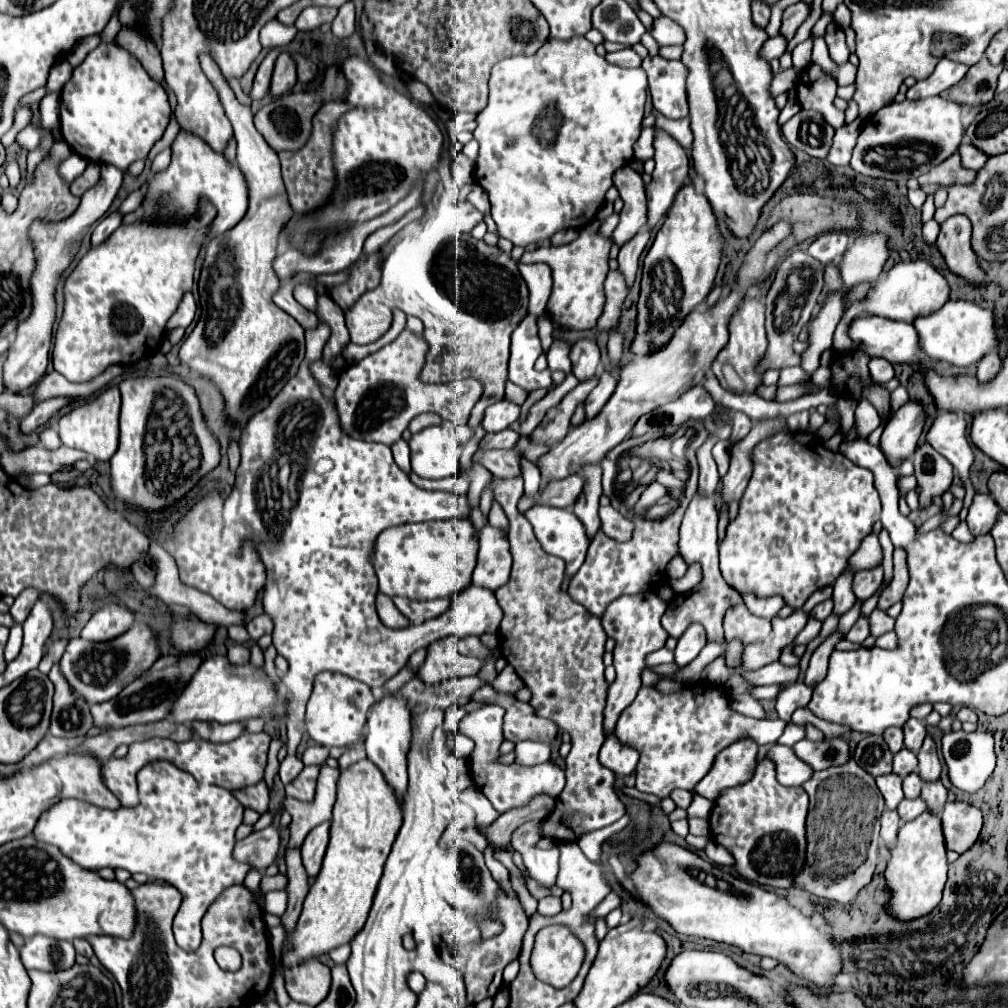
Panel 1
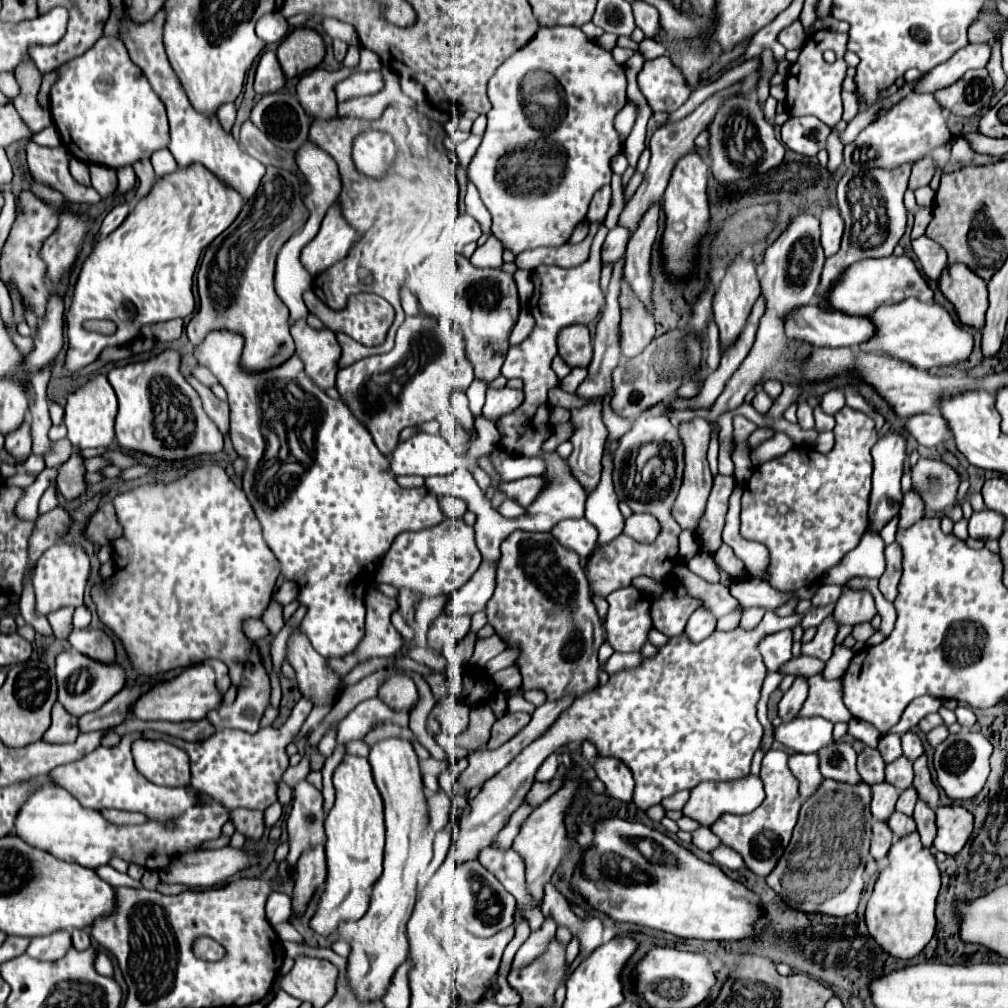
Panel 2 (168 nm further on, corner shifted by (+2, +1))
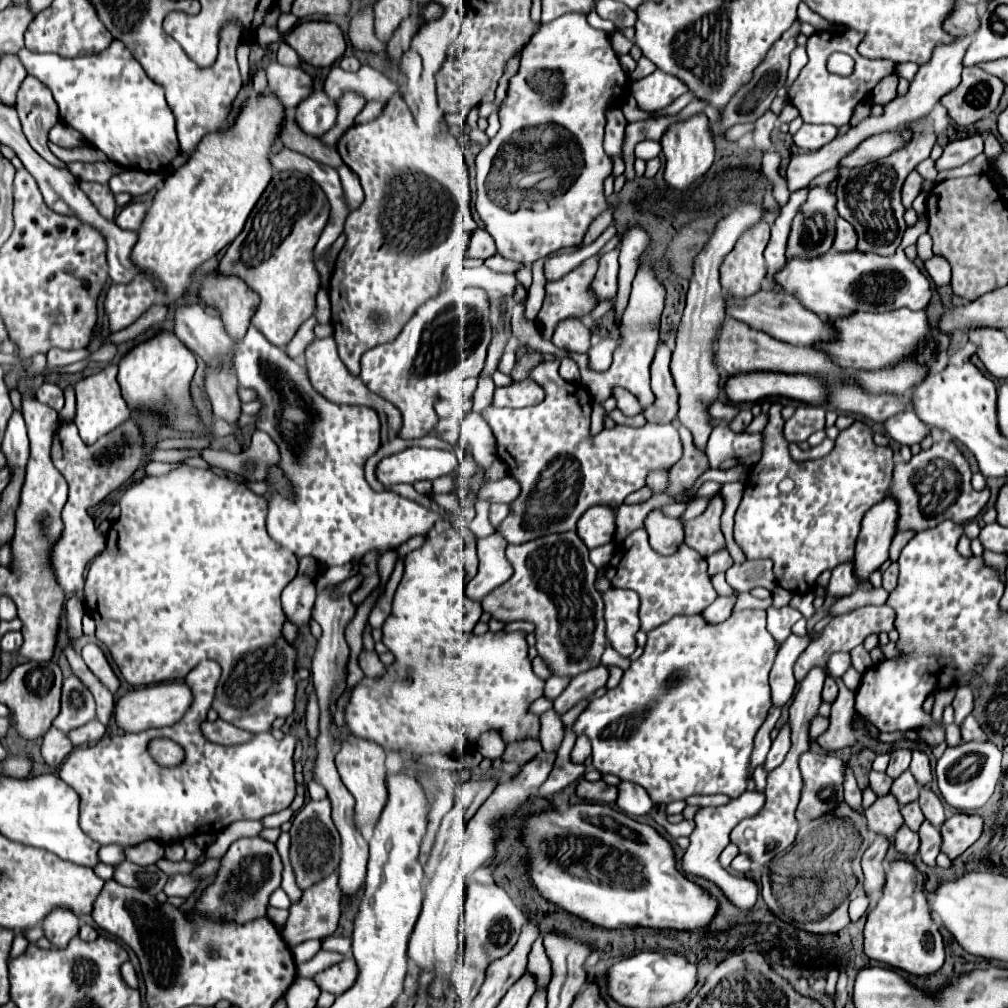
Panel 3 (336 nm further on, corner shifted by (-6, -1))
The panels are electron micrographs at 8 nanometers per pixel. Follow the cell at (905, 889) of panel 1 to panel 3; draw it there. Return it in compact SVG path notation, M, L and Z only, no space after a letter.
M906 860L886 864L886 886L878 906L868 914L864 928L864 954L892 968L916 976L936 974L946 960L938 924L930 916L920 870Z

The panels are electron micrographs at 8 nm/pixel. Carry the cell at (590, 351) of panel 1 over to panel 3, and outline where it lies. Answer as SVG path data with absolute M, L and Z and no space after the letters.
M566 318L554 330L552 344L568 352L588 352L590 350L590 328L586 328L578 318Z

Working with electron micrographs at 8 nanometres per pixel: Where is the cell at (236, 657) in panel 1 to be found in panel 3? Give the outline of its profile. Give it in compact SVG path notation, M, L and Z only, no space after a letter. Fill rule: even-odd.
M212 660L200 662L184 682L190 684L194 692L194 704L178 724L144 730L138 734L120 734L116 738L104 736L98 744L88 748L74 748L70 756L60 766L60 778L70 784L80 796L80 828L100 846L106 844L122 844L122 846L136 846L148 840L158 840L162 844L176 842L186 836L206 834L206 832L220 832L236 820L260 820L268 814L280 812L290 806L296 794L294 784L294 764L292 754L296 740L292 736L284 736L284 740L276 740L270 732L256 734L254 740L240 746L218 746L208 742L202 732L200 724L210 710L214 690L220 678L220 666ZM154 738L170 738L184 750L184 760L178 766L160 766L148 752L148 744Z

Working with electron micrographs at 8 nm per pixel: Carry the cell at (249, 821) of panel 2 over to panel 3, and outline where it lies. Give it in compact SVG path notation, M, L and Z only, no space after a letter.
M258 836L236 840L222 856L214 882L202 892L192 910L210 912L214 920L238 920L238 924L246 924L246 920L266 916L268 898L276 888L280 888L280 880L282 860L272 842L266 842Z

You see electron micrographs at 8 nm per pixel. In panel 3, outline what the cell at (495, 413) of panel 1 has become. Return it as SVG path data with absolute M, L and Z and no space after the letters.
M520 380L520 382L512 382L506 388L496 388L494 390L494 406L500 408L526 408L526 406L534 406L538 402L544 400L544 390L542 386L538 386L536 380Z

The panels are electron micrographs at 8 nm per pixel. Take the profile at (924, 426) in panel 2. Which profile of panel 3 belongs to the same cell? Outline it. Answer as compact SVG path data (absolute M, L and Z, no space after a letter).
M906 410L906 412L892 416L882 426L884 426L884 434L888 438L896 440L898 444L908 444L908 446L922 442L924 436L930 432L930 426L920 422L912 410Z

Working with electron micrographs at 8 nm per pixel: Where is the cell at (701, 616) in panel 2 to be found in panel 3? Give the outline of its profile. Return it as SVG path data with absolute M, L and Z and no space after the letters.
M732 594L730 598L728 598L728 596L718 596L718 598L702 612L702 616L704 616L708 622L722 622L722 620L726 620L726 618L732 614L734 600L736 600L734 594Z

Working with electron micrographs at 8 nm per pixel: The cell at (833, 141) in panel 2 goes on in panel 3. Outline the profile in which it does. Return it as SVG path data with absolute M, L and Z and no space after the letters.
M840 216L836 218L836 238L834 238L834 250L838 252L848 252L854 250L858 242L858 236L852 228L852 224L846 224L846 220L842 220Z

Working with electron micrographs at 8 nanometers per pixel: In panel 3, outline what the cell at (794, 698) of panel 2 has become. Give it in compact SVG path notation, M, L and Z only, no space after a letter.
M786 724L786 726L780 730L778 738L772 742L772 748L770 748L770 752L768 752L768 756L766 756L766 762L764 762L764 770L770 772L770 770L774 770L776 766L780 766L782 760L784 760L784 756L788 754L788 750L790 750L790 726Z

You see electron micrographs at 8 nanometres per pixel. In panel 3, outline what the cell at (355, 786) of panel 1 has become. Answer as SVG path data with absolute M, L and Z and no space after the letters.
M348 736L342 740L342 748L336 756L336 768L344 782L344 786L350 790L350 794L356 798L356 824L362 828L364 824L374 826L380 818L382 808L388 800L386 790L386 752L372 740L358 740L356 736Z

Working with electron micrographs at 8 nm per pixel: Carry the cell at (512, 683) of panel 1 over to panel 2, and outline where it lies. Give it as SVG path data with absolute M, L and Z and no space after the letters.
M518 688L518 690L514 690L514 692L510 694L510 698L508 698L508 710L510 710L510 712L518 712L518 710L522 710L522 712L530 712L530 714L532 714L534 706L532 706L530 702L524 700L522 690Z

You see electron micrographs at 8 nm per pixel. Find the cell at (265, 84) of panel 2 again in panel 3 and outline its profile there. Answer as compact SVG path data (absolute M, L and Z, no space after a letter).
M272 62L266 68L266 74L268 74L270 90L280 98L280 102L284 104L288 114L292 114L296 110L296 106L302 100L306 100L306 96L310 96L314 90L312 78L300 68L290 68L290 66Z

